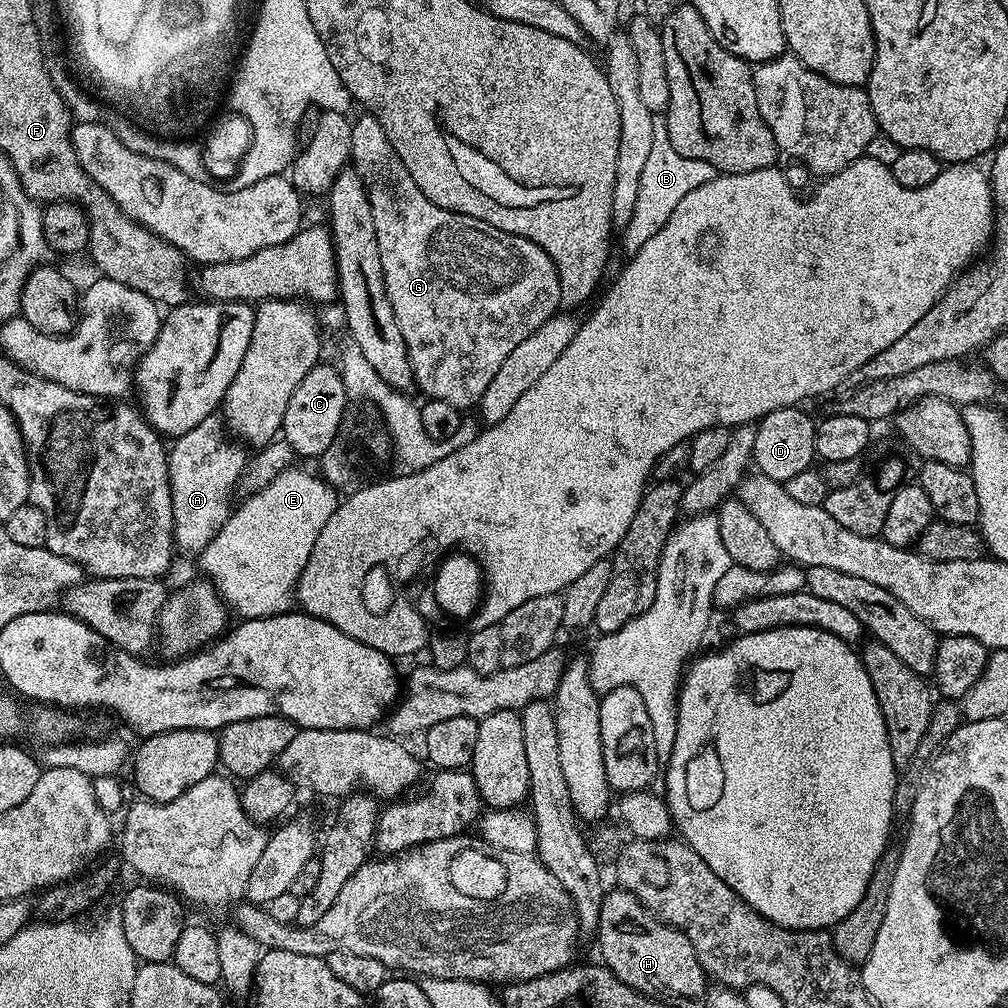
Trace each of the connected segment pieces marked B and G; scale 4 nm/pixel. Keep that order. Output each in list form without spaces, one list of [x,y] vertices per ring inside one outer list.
[[[658,134],[654,138],[654,147],[650,149],[646,166],[642,169],[642,179],[638,185],[638,199],[634,205],[634,214],[630,214],[630,222],[622,230],[624,236],[625,253],[631,254],[642,250],[647,240],[654,238],[662,226],[666,226],[666,218],[674,214],[674,206],[690,194],[690,190],[698,190],[698,186],[706,186],[717,176],[714,166],[710,162],[698,158],[686,158],[674,150],[674,146],[668,140],[667,135]]]
[[[363,115],[352,120],[350,164],[362,178],[370,210],[374,210],[374,234],[378,234],[386,294],[406,342],[415,387],[420,387],[427,399],[450,402],[461,410],[475,409],[510,350],[557,315],[560,283],[556,267],[542,246],[430,202],[410,178],[410,170],[402,166],[402,158],[390,146],[386,130],[376,117]]]

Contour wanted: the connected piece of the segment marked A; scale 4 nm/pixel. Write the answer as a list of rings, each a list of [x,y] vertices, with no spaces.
[[[219,415],[208,416],[194,430],[175,437],[168,448],[168,486],[172,491],[172,538],[177,549],[189,552],[192,558],[199,557],[211,539],[222,529],[222,526],[234,511],[232,498],[237,495],[236,484],[247,466],[249,453],[239,443],[228,444],[226,425]]]

